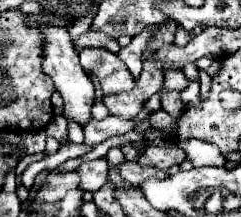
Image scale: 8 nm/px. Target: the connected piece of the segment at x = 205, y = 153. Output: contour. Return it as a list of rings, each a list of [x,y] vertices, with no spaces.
[[[191,140],[183,144],[183,150],[187,150],[187,158],[193,162],[193,166],[225,166],[225,156],[211,144],[203,144],[199,140]]]

